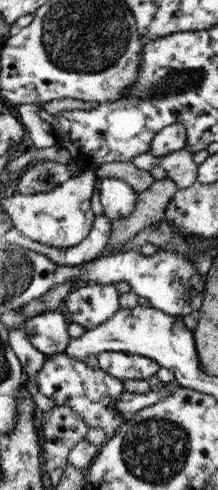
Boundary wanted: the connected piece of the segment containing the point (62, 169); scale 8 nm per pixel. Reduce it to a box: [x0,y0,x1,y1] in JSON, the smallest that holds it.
[17,161,71,195]

